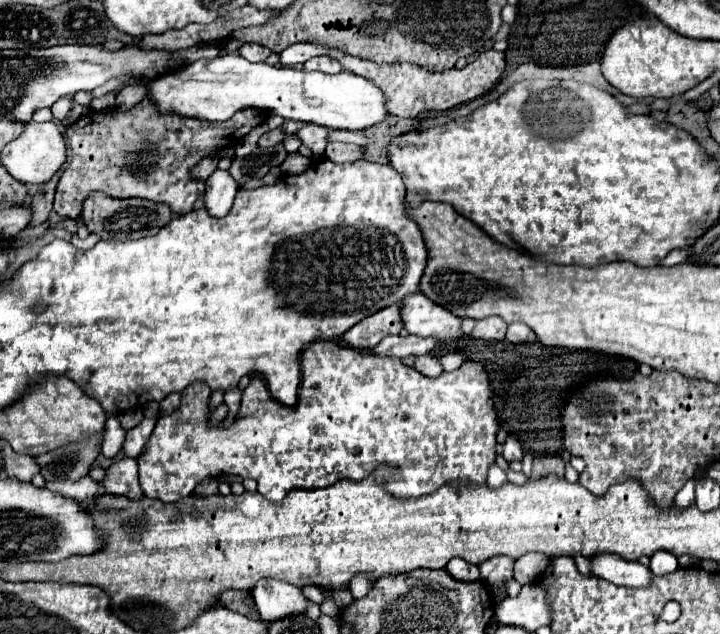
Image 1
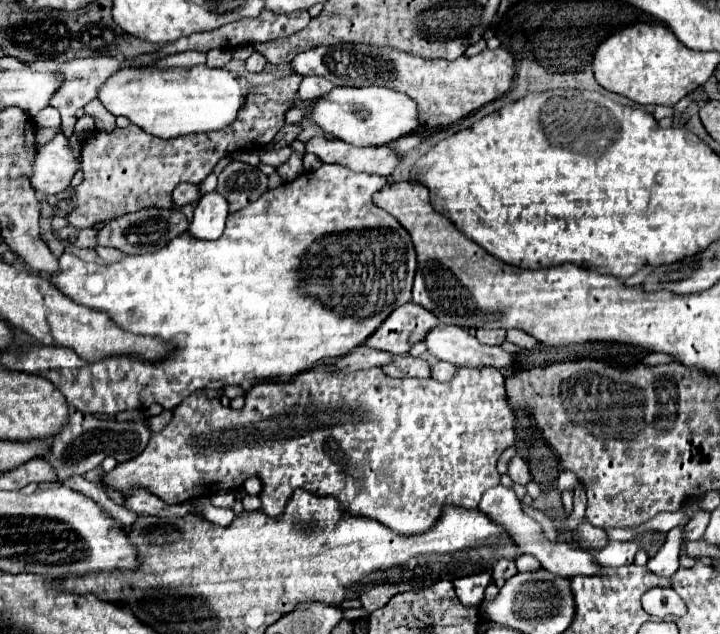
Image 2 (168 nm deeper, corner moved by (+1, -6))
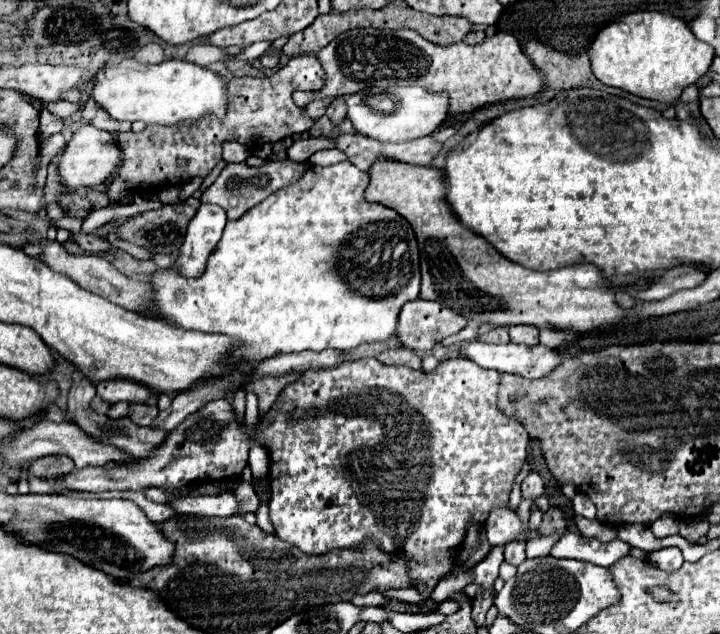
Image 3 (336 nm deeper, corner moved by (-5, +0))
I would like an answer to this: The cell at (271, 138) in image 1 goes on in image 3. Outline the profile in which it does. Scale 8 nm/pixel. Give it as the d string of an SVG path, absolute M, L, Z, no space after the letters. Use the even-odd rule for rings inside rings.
M321 98L321 100L313 100L307 104L307 112L311 118L321 118L327 110L327 106L333 102L333 98Z

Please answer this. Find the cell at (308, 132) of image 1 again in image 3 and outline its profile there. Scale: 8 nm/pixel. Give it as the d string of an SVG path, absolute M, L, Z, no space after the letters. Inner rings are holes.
M337 148L319 150L319 152L315 152L315 154L309 158L311 164L335 164L335 162L341 162L341 160L347 160L347 156L345 156L341 150L337 150Z

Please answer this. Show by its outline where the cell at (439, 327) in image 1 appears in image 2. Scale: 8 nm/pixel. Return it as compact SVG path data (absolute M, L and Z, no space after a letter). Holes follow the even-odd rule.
M439 324L425 336L425 346L431 356L437 360L447 360L459 366L493 366L493 368L511 368L513 354L501 350L499 346L479 344L465 328Z

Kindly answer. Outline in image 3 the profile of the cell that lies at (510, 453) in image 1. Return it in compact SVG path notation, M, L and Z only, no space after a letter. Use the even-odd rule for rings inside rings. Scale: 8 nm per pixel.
M529 472L529 476L525 478L525 482L521 484L521 492L523 498L535 502L539 496L543 496L543 480L537 472Z

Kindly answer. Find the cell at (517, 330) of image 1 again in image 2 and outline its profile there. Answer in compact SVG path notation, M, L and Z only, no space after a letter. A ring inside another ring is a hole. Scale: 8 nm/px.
M507 330L507 342L511 342L521 350L531 350L537 344L537 340L523 330Z

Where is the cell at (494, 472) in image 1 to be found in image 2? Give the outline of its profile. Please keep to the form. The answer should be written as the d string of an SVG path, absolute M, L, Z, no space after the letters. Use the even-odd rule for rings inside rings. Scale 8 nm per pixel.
M503 484L495 486L495 488L489 488L483 498L481 498L481 504L479 504L481 512L485 512L487 516L495 518L495 522L501 522L501 526L505 526L505 530L509 530L509 534L515 538L515 544L519 546L519 550L523 554L531 554L535 556L541 566L545 570L549 570L551 574L557 574L557 576L563 576L563 578L569 578L569 576L577 576L577 574L587 574L587 576L593 576L593 574L599 574L603 570L603 566L599 566L595 562L595 558L585 552L585 550L577 550L577 546L571 546L569 542L557 542L557 544L551 544L547 540L545 534L541 534L541 526L529 518L523 510L521 510L521 504L519 504L519 498L515 496L513 488L507 488Z

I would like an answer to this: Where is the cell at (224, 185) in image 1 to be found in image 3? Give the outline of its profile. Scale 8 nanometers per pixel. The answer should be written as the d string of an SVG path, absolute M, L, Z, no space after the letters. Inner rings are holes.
M201 204L193 220L189 222L185 242L179 248L175 266L183 276L201 276L207 258L221 240L227 216L217 204Z

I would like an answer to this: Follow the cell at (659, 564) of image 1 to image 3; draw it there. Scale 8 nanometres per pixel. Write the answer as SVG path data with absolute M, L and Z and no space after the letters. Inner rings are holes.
M671 546L671 548L663 548L663 550L657 550L657 552L651 552L649 554L649 562L661 570L667 570L667 572L673 572L673 570L679 570L681 564L683 564L683 554L677 546Z

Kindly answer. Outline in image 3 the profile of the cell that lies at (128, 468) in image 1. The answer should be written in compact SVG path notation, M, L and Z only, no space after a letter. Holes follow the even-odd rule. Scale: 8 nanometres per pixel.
M221 492L217 496L185 496L171 506L181 514L199 514L199 516L235 516L239 514L239 500L233 492Z

